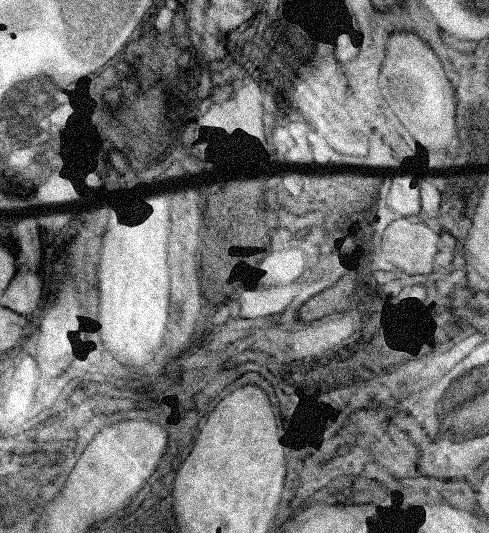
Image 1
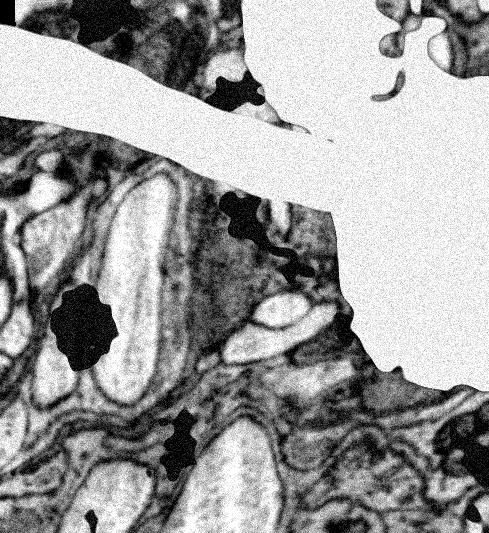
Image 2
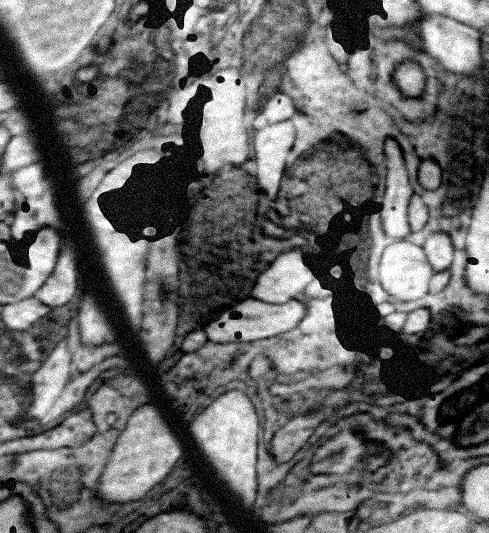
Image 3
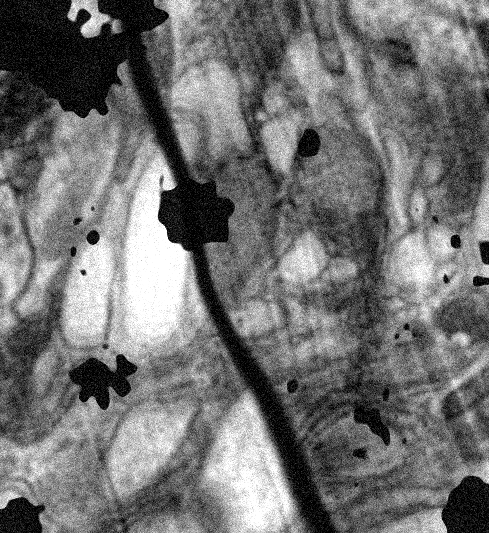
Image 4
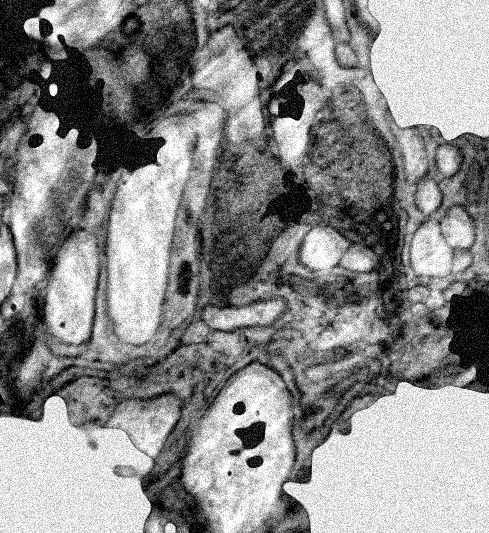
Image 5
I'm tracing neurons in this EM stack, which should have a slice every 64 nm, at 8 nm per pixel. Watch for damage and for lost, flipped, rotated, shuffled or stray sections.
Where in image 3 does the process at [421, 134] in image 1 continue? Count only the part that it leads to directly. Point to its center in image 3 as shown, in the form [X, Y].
[411, 76]

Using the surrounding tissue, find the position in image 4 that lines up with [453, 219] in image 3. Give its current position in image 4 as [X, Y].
[453, 217]

